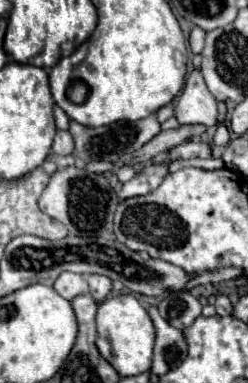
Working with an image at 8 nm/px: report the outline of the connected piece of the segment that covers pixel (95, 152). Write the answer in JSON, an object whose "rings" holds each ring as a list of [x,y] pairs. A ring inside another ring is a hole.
{"rings":[[[156,115],[144,117],[140,121],[122,121],[122,123],[114,123],[106,127],[84,127],[76,121],[70,121],[70,133],[76,141],[76,149],[74,149],[76,165],[84,167],[88,161],[96,161],[96,157],[102,161],[118,161],[122,155],[140,149],[144,143],[148,143],[152,137],[160,133],[160,123]]]}

